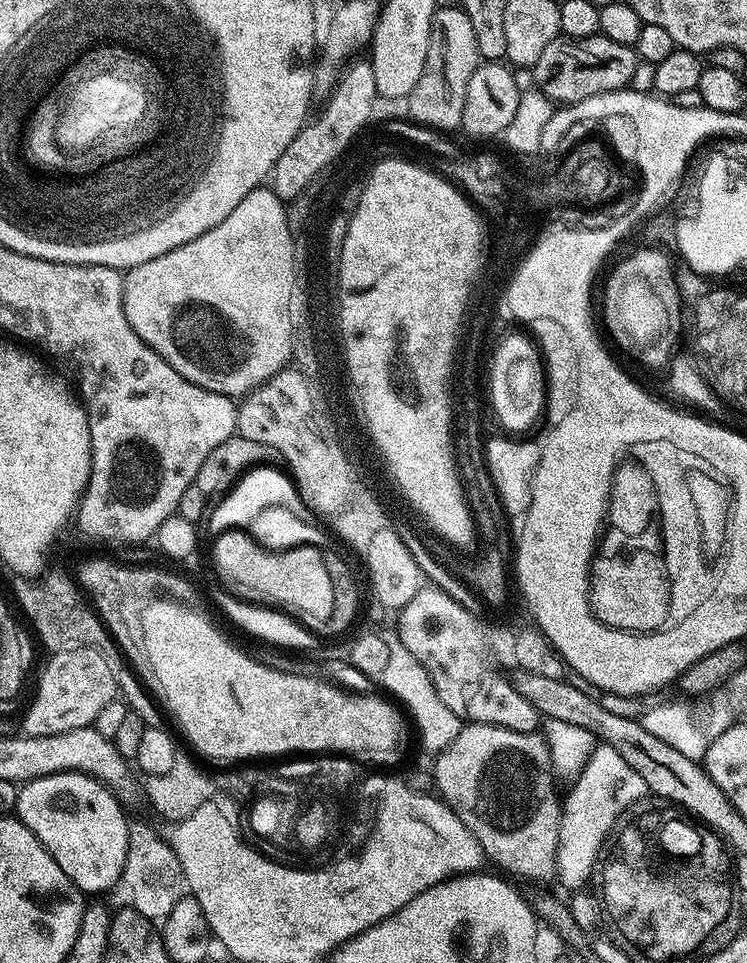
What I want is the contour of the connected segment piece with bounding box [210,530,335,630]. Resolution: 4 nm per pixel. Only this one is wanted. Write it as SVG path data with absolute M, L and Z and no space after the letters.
M229 530L221 533L211 541L212 554L211 562L220 564L220 572L224 577L233 580L238 586L242 586L250 594L258 594L261 605L275 606L298 618L308 628L316 630L320 620L328 620L334 608L335 586L331 584L327 559L325 554L320 553L321 549L316 546L290 548L284 551L272 551L265 548L255 538L243 530Z

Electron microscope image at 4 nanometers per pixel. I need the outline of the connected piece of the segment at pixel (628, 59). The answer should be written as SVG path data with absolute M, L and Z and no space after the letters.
M599 34L581 40L557 38L542 50L542 58L534 65L535 87L549 100L560 106L569 106L594 98L594 94L606 94L628 88L634 78L638 63L633 46L621 46Z

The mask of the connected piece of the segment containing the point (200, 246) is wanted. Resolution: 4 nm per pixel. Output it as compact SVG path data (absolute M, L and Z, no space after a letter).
M271 187L256 188L214 230L150 262L127 269L124 309L130 326L184 380L223 396L244 398L267 383L293 359L294 335L288 331L292 278L288 249L288 208Z

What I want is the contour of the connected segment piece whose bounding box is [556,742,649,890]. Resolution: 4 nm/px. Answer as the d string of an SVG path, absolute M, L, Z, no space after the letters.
M597 743L585 762L584 768L571 781L572 789L566 792L562 800L560 810L560 829L558 830L558 858L556 869L558 871L559 883L569 884L569 889L580 890L585 887L588 879L593 879L598 868L598 861L601 859L605 843L611 835L612 829L616 826L616 820L629 808L639 805L643 796L649 795L646 782L636 771L614 750L609 744Z

